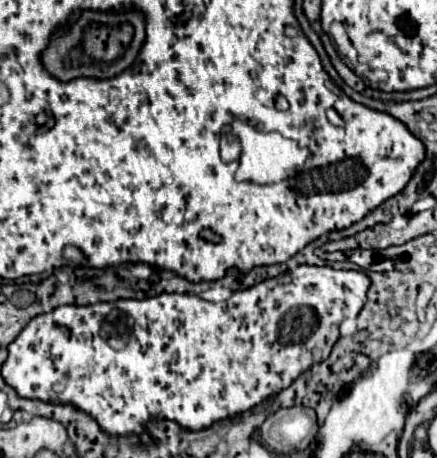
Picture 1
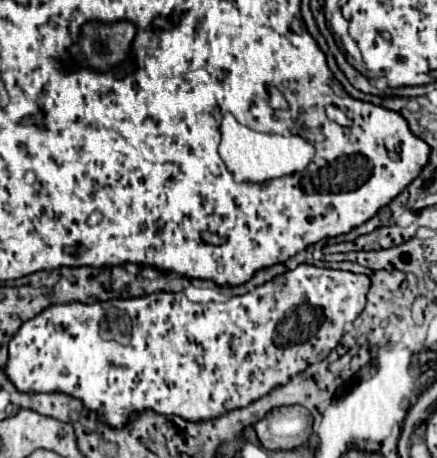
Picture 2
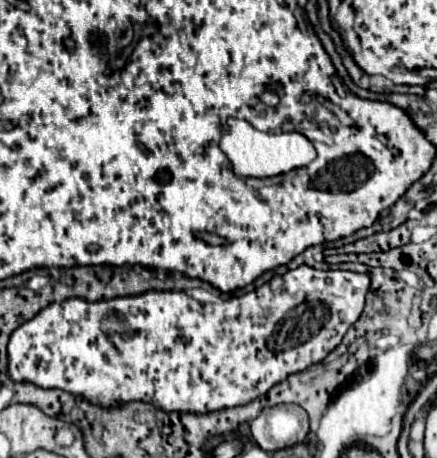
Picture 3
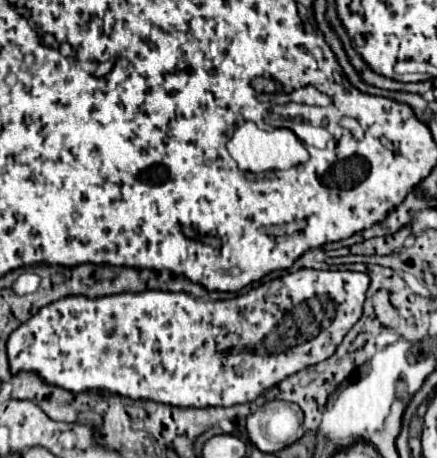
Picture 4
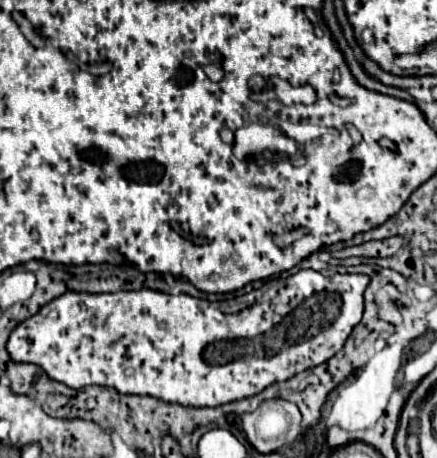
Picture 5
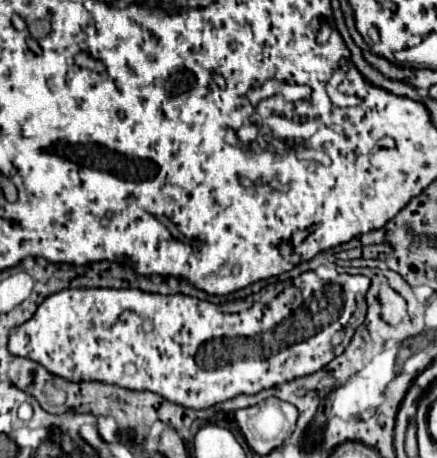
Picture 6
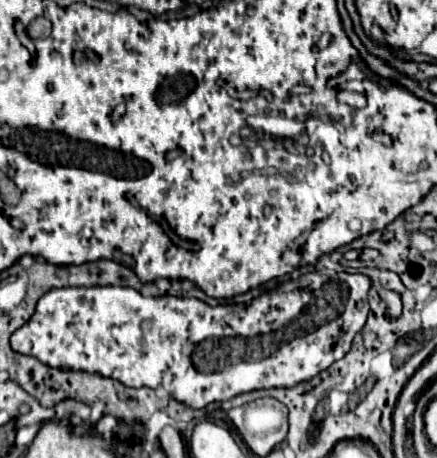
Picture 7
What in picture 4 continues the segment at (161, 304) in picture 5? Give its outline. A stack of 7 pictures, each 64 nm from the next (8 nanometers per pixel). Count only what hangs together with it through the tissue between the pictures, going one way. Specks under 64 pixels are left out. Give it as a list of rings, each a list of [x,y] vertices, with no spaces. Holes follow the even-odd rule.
[[[298,270],[270,280],[232,300],[204,302],[186,292],[126,292],[100,298],[66,296],[44,306],[8,338],[10,370],[38,372],[44,382],[72,392],[102,390],[180,408],[252,402],[284,378],[330,358],[346,332],[360,320],[370,278],[362,272]]]

